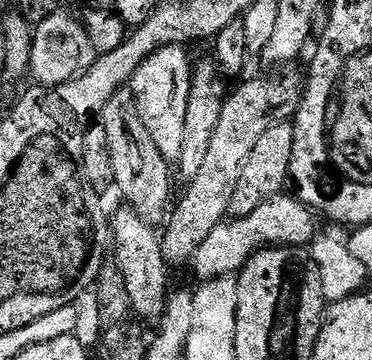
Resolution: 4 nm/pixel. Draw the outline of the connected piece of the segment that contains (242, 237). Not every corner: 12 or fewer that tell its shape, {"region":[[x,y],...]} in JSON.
{"region":[[295,195],[229,219],[194,257],[197,281],[239,273],[261,248],[311,245]]}

